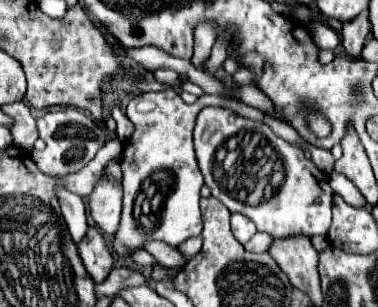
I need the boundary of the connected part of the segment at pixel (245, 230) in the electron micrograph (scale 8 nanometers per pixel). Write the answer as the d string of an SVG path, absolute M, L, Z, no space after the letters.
M231 213L230 218L231 229L233 229L233 235L239 243L247 243L253 235L255 235L255 227L253 227L253 221L251 219L245 219L245 215L237 215L237 213Z

